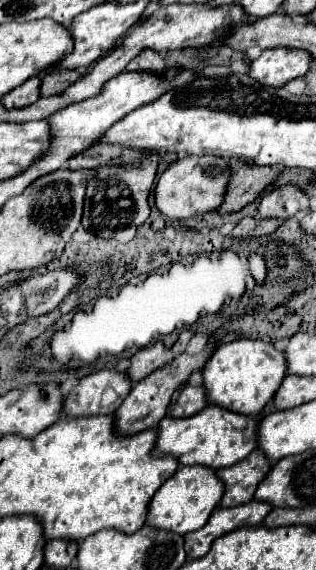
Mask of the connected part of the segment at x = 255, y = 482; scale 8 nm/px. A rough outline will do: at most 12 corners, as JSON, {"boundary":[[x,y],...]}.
{"boundary":[[261,450],[217,470],[225,482],[219,506],[253,500],[271,470]]}

